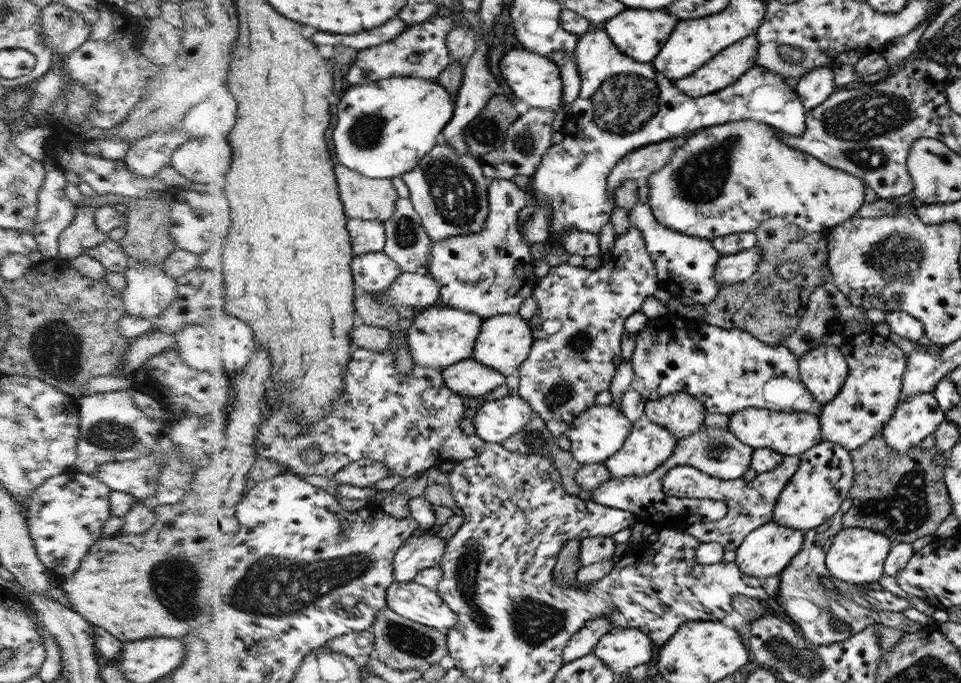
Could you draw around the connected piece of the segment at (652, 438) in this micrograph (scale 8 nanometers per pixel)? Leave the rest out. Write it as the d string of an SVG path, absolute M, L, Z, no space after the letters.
M645 414L634 423L631 434L627 438L626 444L603 462L603 465L610 471L611 476L616 478L640 477L650 474L666 462L666 459L675 451L678 440L666 426L652 422Z

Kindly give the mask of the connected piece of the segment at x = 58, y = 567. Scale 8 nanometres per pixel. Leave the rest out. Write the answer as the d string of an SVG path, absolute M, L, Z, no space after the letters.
M71 469L62 474L52 476L42 486L34 490L27 504L28 528L36 547L38 559L54 576L66 578L76 573L82 559L88 555L90 547L106 534L102 531L104 524L113 516L109 507L109 496L112 490L100 482L93 474L86 474Z

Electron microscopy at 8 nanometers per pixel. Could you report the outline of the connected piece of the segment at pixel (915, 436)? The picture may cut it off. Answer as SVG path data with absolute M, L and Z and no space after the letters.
M923 392L900 400L880 434L892 450L906 452L935 432L945 418L935 395Z

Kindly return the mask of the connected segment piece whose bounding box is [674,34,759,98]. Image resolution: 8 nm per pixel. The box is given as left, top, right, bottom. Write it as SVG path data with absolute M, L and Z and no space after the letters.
M755 34L743 38L716 54L690 76L683 77L678 84L674 82L674 86L682 90L683 94L692 94L691 98L698 98L698 94L704 96L719 93L734 85L752 68L758 56L758 47Z

